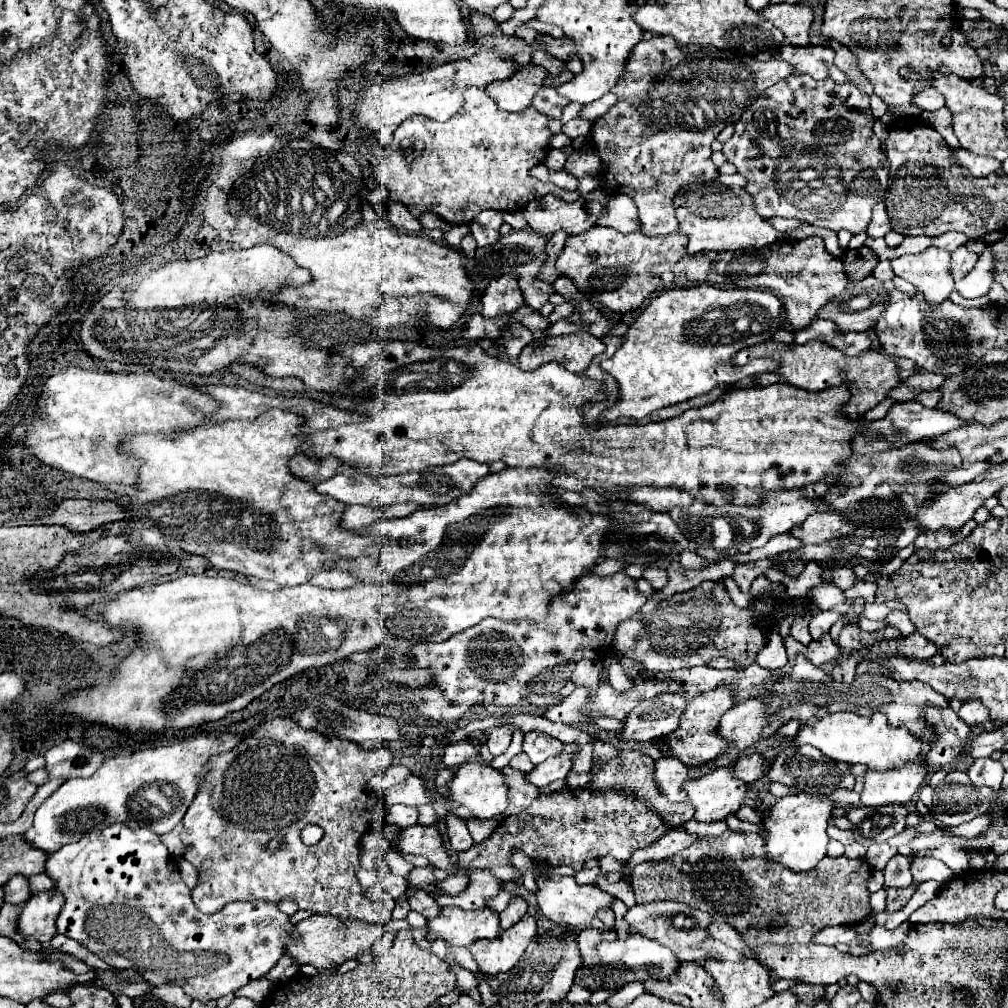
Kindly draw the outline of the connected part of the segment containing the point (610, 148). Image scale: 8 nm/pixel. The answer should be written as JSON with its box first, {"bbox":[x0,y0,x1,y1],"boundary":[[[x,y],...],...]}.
{"bbox":[590,37,794,235],"boundary":[[[656,37],[656,39],[644,39],[640,41],[636,47],[634,47],[634,53],[630,55],[630,61],[628,61],[628,73],[626,77],[622,77],[622,81],[612,89],[612,93],[618,95],[618,105],[612,107],[604,117],[596,119],[594,121],[594,127],[590,131],[590,139],[592,143],[596,145],[596,151],[598,155],[602,157],[602,187],[604,189],[610,189],[612,195],[618,195],[618,193],[626,193],[630,195],[636,205],[638,205],[638,211],[640,211],[640,221],[642,221],[642,233],[646,235],[668,235],[668,233],[676,233],[678,231],[678,219],[676,219],[676,209],[674,209],[674,195],[688,183],[696,183],[696,181],[714,181],[720,177],[720,171],[718,167],[712,163],[712,149],[710,145],[716,141],[718,133],[730,125],[732,121],[738,121],[740,115],[758,99],[758,95],[774,85],[776,81],[780,79],[786,79],[794,73],[794,67],[782,59],[772,59],[772,61],[758,61],[756,57],[752,55],[742,55],[742,53],[730,53],[730,51],[704,51],[704,49],[688,49],[688,47],[678,47],[678,43],[674,41],[674,37]]]}

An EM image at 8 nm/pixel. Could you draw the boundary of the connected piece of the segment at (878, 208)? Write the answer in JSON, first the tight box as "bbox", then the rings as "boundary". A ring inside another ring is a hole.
{"bbox":[866,201,892,237],"boundary":[[[882,201],[878,205],[874,205],[872,221],[870,221],[866,231],[868,231],[870,237],[884,237],[888,231],[892,231],[892,225],[890,225],[890,219],[888,219],[888,213],[886,213],[886,205]]]}

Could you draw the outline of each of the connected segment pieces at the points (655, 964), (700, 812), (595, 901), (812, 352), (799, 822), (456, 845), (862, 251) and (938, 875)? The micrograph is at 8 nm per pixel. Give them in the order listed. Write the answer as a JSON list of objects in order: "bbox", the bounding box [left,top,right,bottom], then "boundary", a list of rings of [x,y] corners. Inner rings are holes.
[{"bbox":[580,933,680,991],"boundary":[[[630,933],[626,941],[620,941],[616,939],[614,943],[600,943],[598,945],[598,953],[600,953],[600,959],[602,959],[602,965],[608,969],[608,975],[604,975],[602,971],[590,971],[590,969],[580,969],[580,983],[588,985],[592,991],[598,991],[598,989],[620,989],[622,987],[622,981],[624,985],[630,983],[630,981],[646,981],[646,979],[668,979],[672,977],[678,969],[680,969],[680,961],[676,959],[676,955],[652,941],[652,939],[646,939],[638,933]]]},{"bbox":[684,765,748,821],"boundary":[[[722,765],[714,771],[686,783],[684,791],[696,805],[696,821],[720,821],[734,815],[746,799],[748,785],[734,777],[734,765]]]},{"bbox":[536,875,616,929],"boundary":[[[548,875],[538,877],[538,885],[540,885],[540,889],[536,891],[538,905],[552,923],[560,927],[570,927],[570,929],[586,929],[586,927],[606,929],[606,925],[596,915],[600,909],[612,909],[616,899],[610,893],[602,891],[598,885],[578,885],[574,877],[548,879]]]},{"bbox":[776,341,900,417],"boundary":[[[812,341],[794,345],[794,351],[792,345],[790,349],[778,351],[778,361],[782,365],[776,369],[776,373],[782,375],[790,385],[798,385],[808,391],[822,391],[832,385],[850,385],[850,393],[854,393],[854,397],[850,397],[850,405],[846,405],[846,413],[850,413],[850,417],[864,415],[868,409],[884,401],[890,389],[900,385],[900,375],[894,359],[876,349],[868,349],[858,357],[848,357],[840,349],[834,349],[822,341]]]},{"bbox":[762,793,832,871],"boundary":[[[808,793],[798,795],[786,795],[778,799],[766,817],[762,817],[762,831],[764,837],[764,849],[766,849],[766,861],[768,863],[780,863],[782,867],[788,867],[792,871],[808,871],[818,865],[820,859],[826,857],[826,845],[828,845],[828,815],[832,811],[830,801],[820,801]]]},{"bbox":[446,815,474,851],"boundary":[[[450,815],[446,819],[446,835],[448,835],[448,841],[450,841],[450,849],[452,851],[468,851],[474,841],[468,833],[468,827],[466,827],[466,821],[458,815]]]},{"bbox":[844,247,878,281],"boundary":[[[858,247],[858,249],[852,249],[844,257],[844,261],[846,261],[846,273],[850,273],[850,279],[856,281],[872,275],[878,263],[878,255],[870,247]]]},{"bbox":[910,857,954,883],"boundary":[[[916,857],[912,861],[910,871],[912,871],[914,881],[930,881],[930,879],[934,879],[938,883],[948,883],[954,877],[952,869],[946,863],[934,859],[934,857]]]}]

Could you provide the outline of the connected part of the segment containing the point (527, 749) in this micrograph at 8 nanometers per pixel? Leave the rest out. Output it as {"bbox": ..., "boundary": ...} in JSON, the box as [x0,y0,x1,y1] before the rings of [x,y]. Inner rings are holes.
{"bbox":[524,731,564,763],"boundary":[[[532,731],[524,735],[524,753],[530,757],[532,763],[542,763],[552,755],[560,755],[562,751],[564,743],[542,731]]]}

